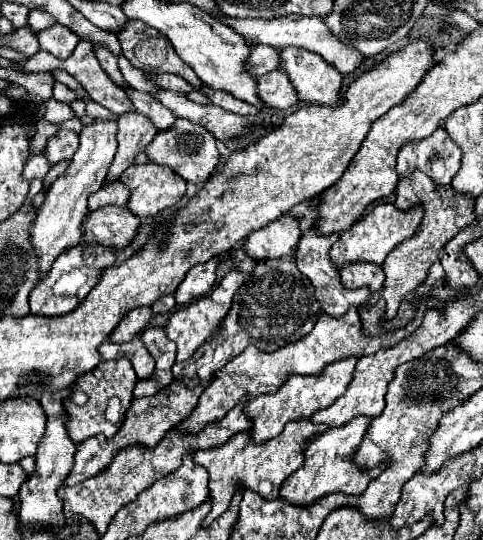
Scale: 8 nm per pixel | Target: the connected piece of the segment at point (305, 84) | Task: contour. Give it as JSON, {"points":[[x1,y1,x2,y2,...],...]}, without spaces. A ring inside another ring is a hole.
{"points":[[283,48,281,70,287,70,301,102,335,106,339,102,339,90,343,74,329,62,323,62,319,54,299,48]]}

